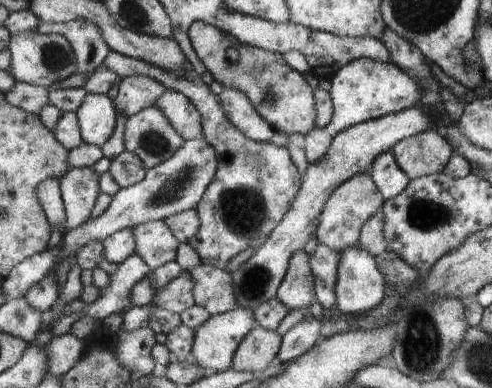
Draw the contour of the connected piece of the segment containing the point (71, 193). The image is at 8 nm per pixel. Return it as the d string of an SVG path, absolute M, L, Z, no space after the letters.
M74 168L61 179L61 194L67 216L66 232L83 226L93 216L102 195L100 175L96 168Z

